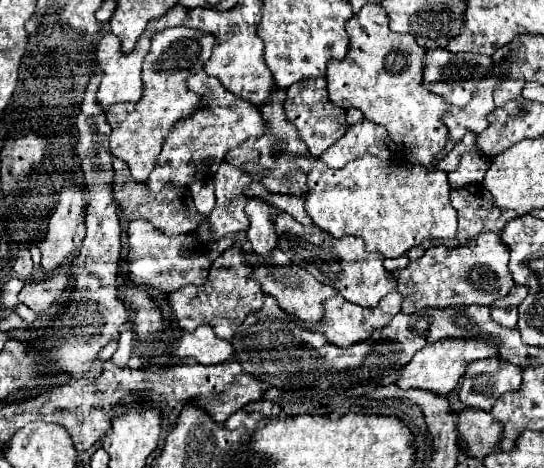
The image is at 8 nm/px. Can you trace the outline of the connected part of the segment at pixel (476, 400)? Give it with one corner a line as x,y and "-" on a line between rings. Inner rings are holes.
499,357
473,361
465,371
459,399
467,407
491,409
499,395
519,389
521,375
521,367

